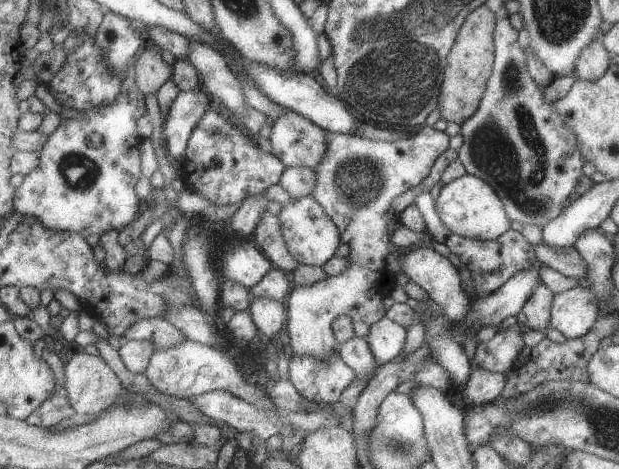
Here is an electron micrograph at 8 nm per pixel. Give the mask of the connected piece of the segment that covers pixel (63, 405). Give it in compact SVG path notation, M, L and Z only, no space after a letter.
M60 393L45 402L27 421L31 425L51 429L76 413L69 396Z

